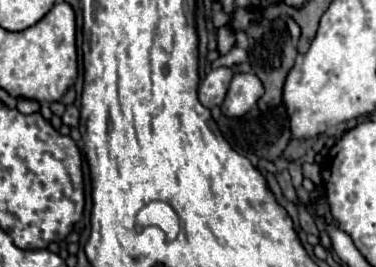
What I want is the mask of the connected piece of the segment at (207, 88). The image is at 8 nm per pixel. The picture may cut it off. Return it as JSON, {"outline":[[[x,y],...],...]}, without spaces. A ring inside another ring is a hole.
{"outline":[[[217,67],[213,69],[207,77],[205,77],[198,89],[198,98],[205,107],[215,107],[221,105],[225,95],[227,95],[227,87],[233,79],[233,71],[229,67]]]}

